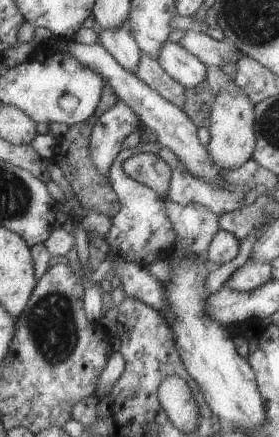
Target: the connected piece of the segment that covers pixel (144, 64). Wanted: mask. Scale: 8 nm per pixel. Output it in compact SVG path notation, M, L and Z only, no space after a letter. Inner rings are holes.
M141 53L133 73L138 80L157 92L164 100L181 108L185 88L164 72L158 60Z

